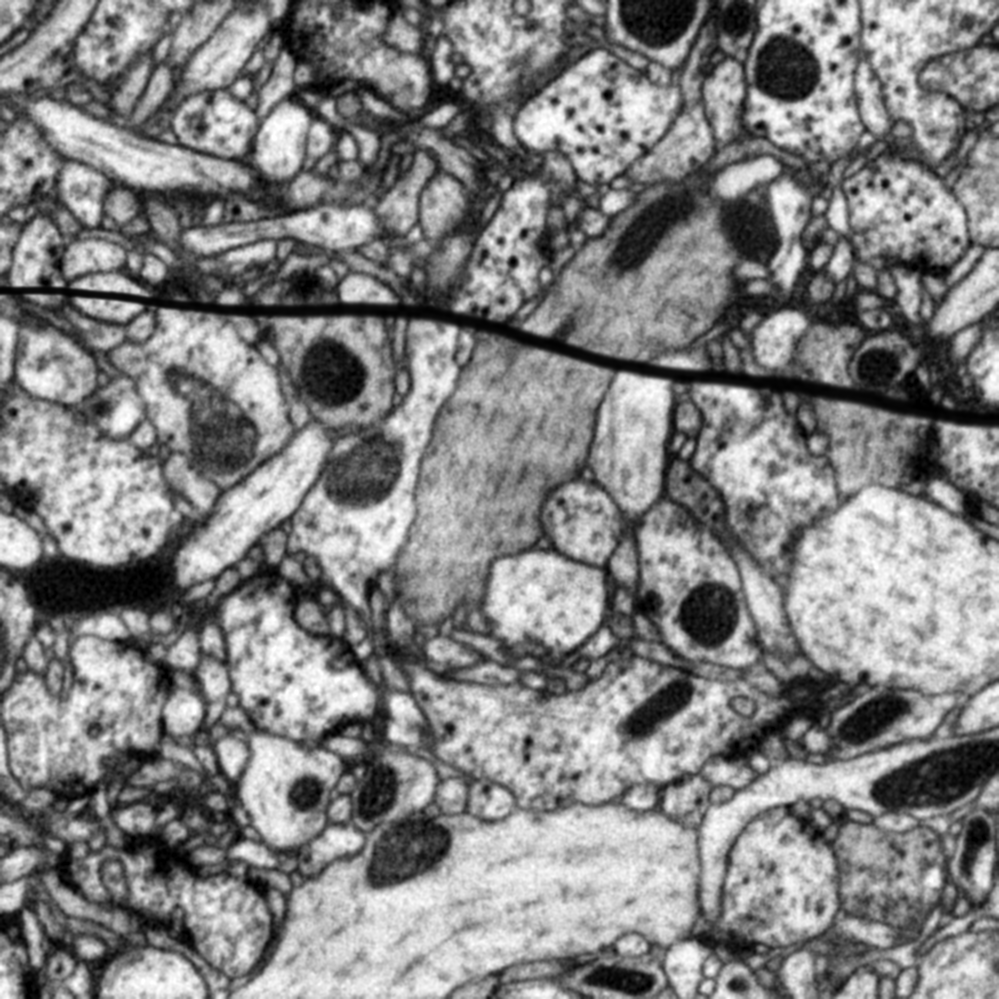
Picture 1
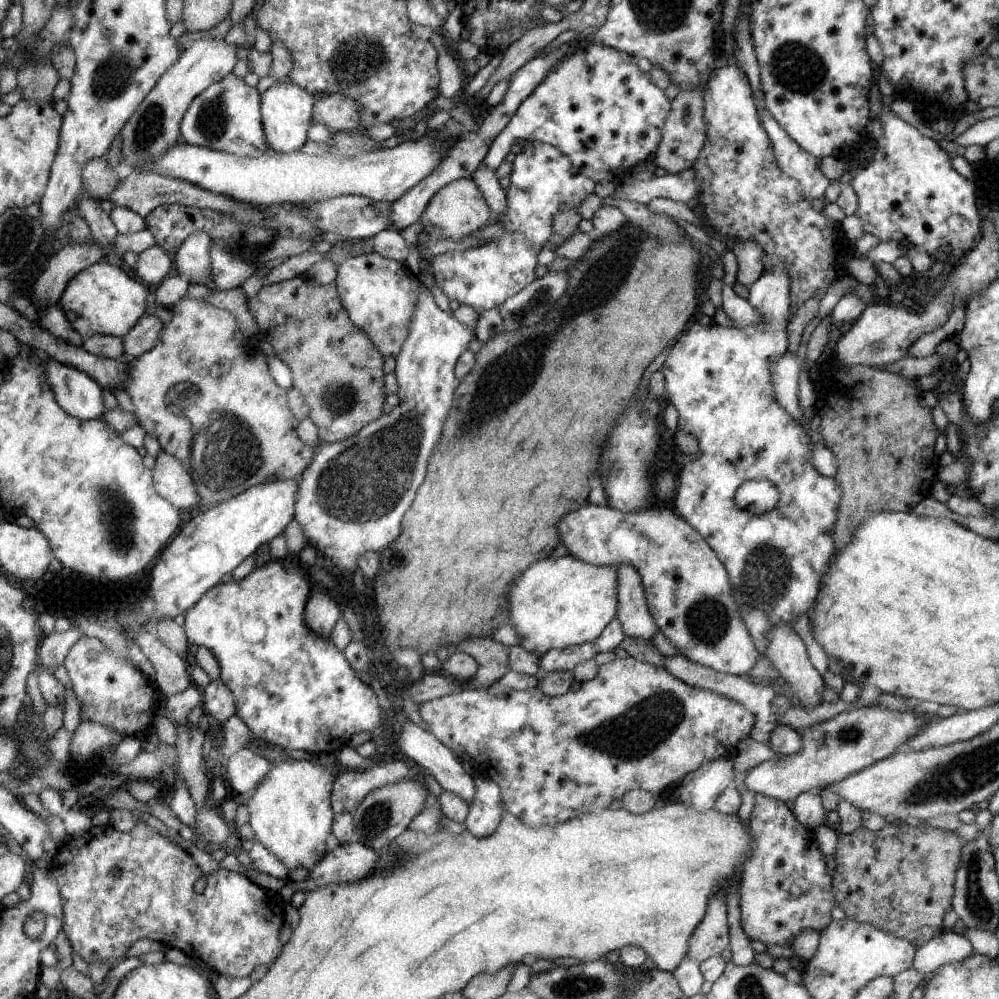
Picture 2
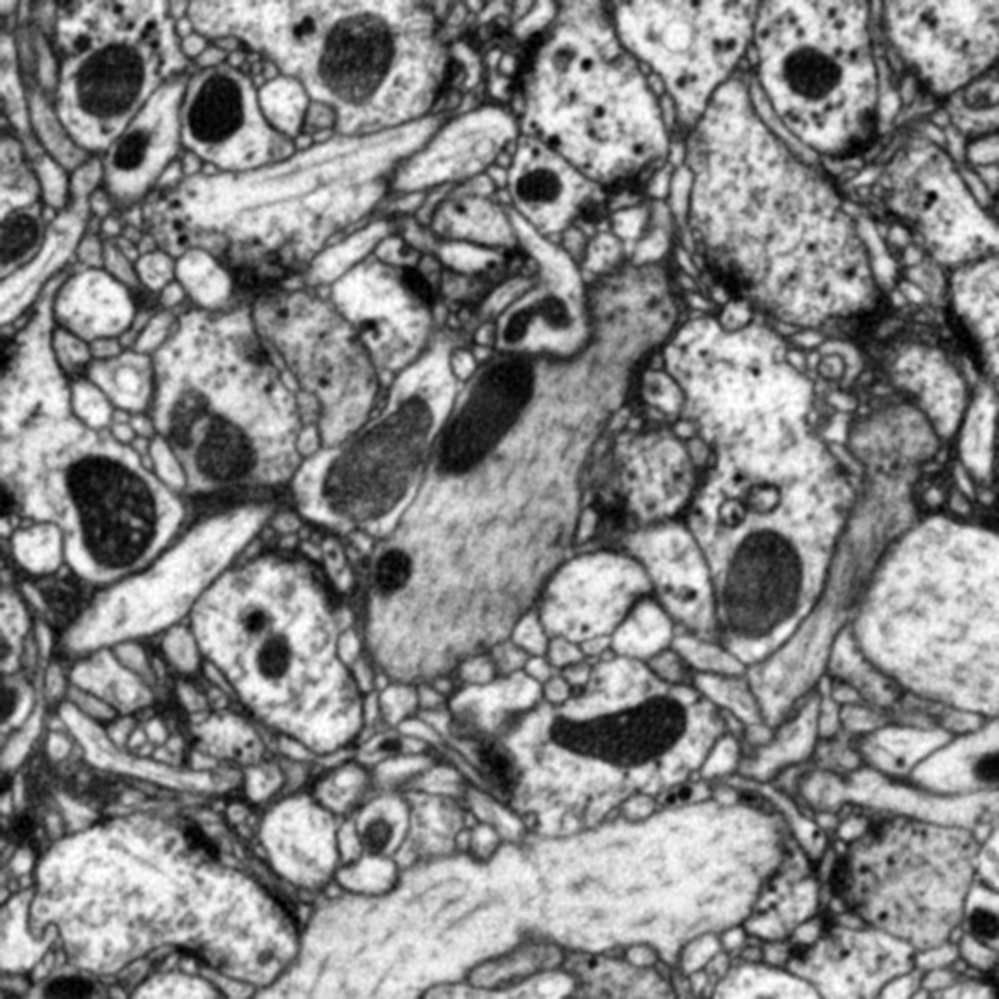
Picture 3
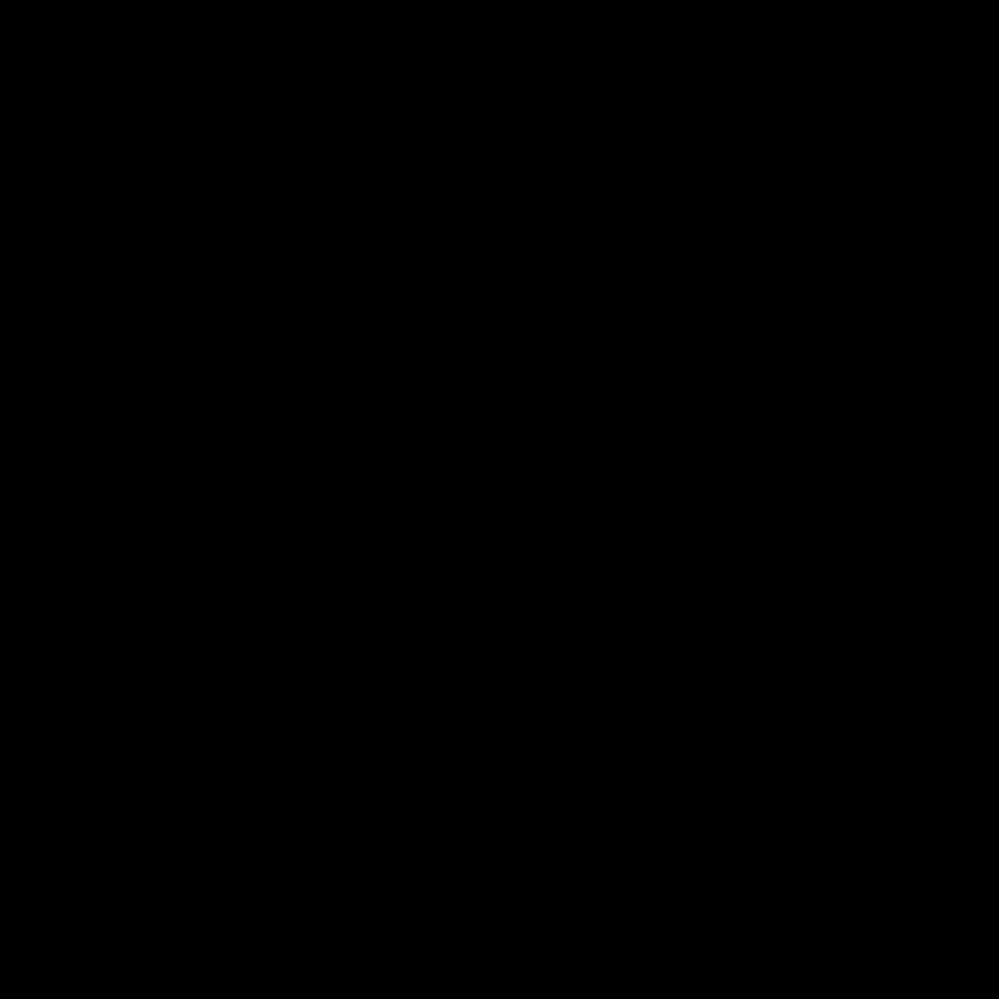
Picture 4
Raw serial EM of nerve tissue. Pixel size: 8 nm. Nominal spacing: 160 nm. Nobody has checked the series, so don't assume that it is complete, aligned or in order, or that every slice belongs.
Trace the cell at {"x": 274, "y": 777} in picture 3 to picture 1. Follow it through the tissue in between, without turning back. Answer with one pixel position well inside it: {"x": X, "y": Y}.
{"x": 232, "y": 755}

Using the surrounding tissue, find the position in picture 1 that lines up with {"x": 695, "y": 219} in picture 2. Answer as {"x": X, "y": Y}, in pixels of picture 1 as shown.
{"x": 694, "y": 229}

